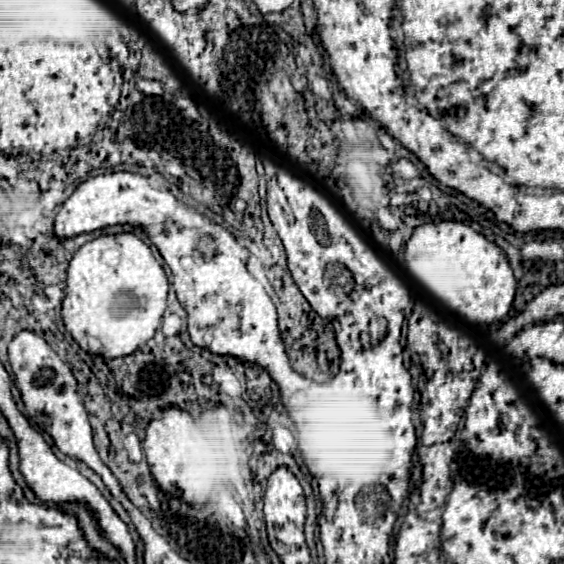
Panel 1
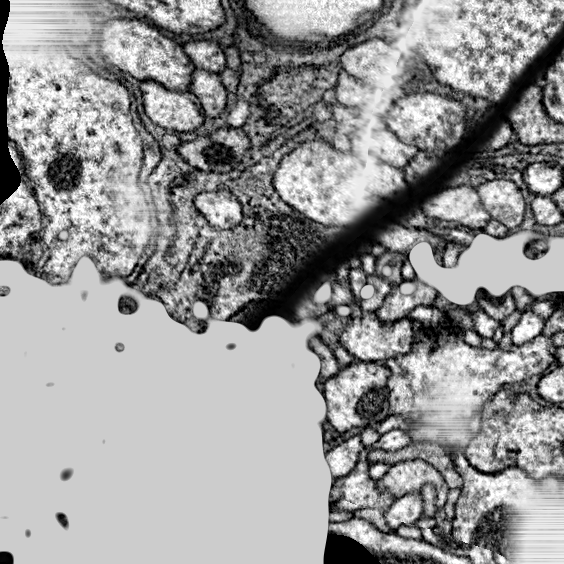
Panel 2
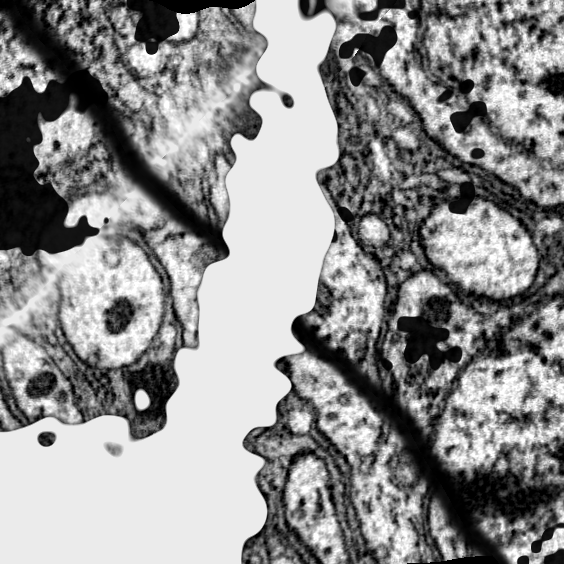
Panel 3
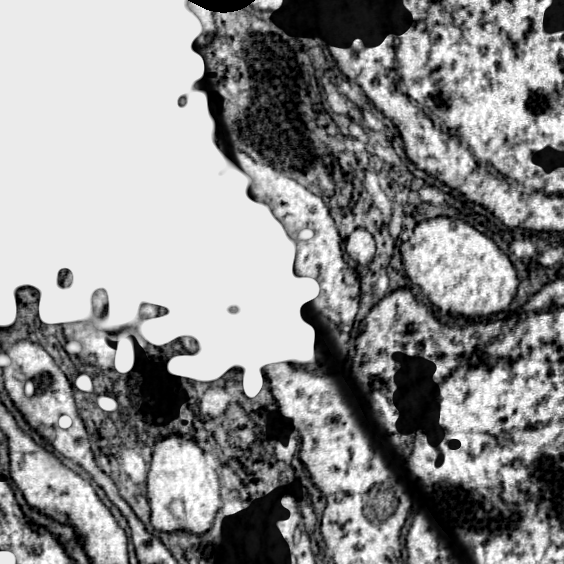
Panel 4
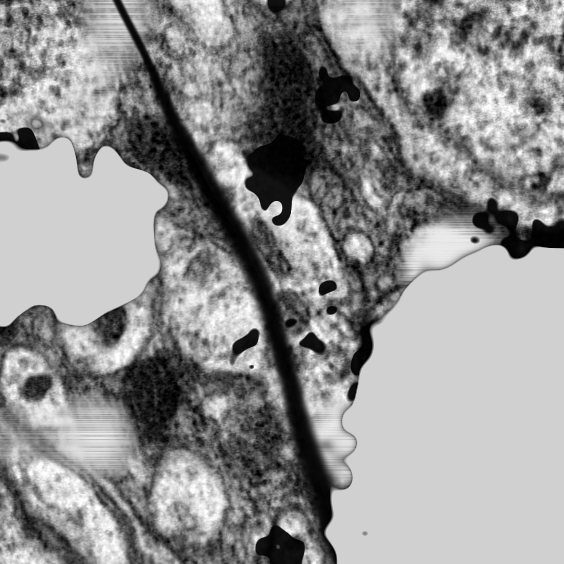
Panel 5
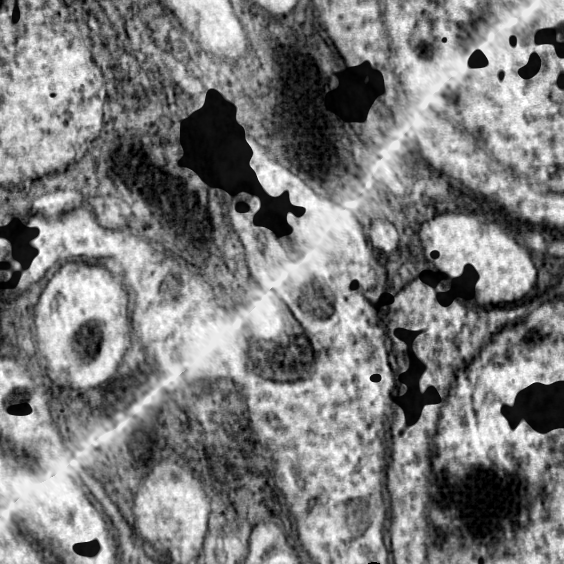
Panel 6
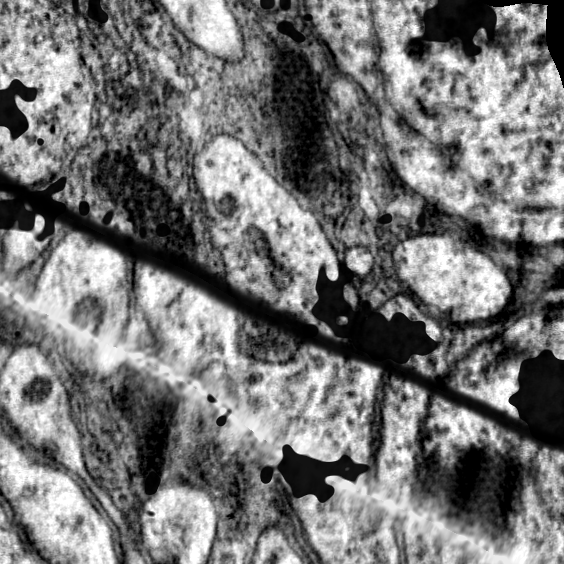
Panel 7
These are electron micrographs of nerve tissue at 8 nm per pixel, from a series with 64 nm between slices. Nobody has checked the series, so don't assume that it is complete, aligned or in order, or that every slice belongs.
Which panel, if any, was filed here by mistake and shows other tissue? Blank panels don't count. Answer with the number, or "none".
2

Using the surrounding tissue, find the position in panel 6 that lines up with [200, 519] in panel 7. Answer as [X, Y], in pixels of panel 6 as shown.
[192, 514]

